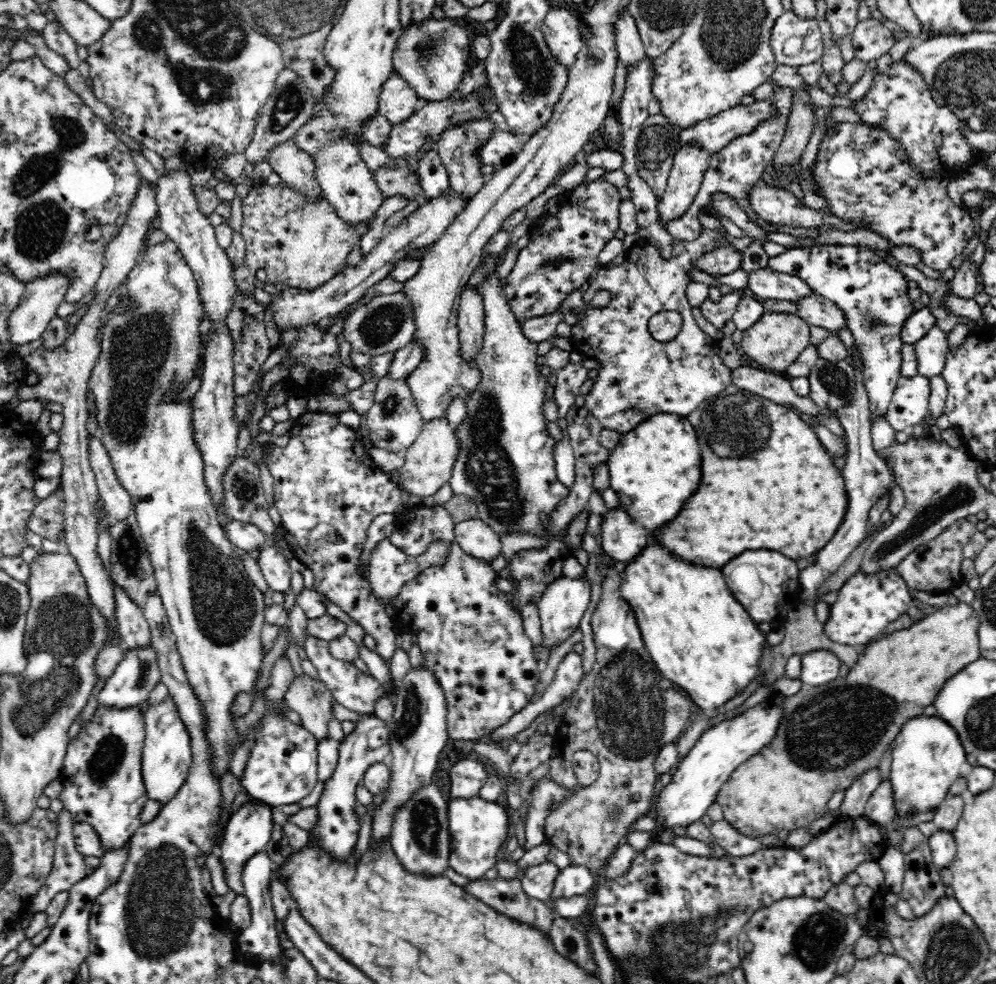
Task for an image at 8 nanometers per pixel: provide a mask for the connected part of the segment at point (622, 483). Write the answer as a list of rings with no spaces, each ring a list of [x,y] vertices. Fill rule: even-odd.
[[[660,412],[622,434],[611,450],[606,462],[610,473],[609,486],[619,496],[619,506],[646,529],[649,544],[656,544],[655,535],[660,528],[672,522],[688,498],[698,490],[702,472],[696,434],[687,417]]]

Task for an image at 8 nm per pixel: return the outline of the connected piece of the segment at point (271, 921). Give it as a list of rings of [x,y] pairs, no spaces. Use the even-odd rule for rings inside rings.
[[[260,850],[258,854],[250,856],[250,860],[246,860],[242,866],[242,883],[245,889],[243,894],[249,900],[251,923],[248,928],[243,928],[238,934],[236,949],[242,954],[253,955],[264,961],[278,962],[284,956],[285,949],[280,945],[280,938],[283,937],[283,934],[276,928],[277,918],[269,891],[270,880],[274,875],[274,864],[271,858],[263,850]]]

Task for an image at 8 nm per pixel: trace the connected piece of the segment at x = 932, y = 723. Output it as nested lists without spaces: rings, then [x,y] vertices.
[[[920,715],[909,718],[896,734],[891,746],[889,775],[896,806],[896,816],[912,816],[918,812],[936,810],[948,798],[953,782],[964,775],[967,755],[956,729],[940,717]]]

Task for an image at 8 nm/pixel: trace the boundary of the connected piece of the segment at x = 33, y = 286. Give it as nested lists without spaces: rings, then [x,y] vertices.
[[[62,272],[48,274],[26,283],[22,299],[18,307],[10,314],[9,319],[9,332],[14,347],[41,339],[48,324],[57,316],[58,307],[65,301],[65,294],[70,284],[71,278]]]

